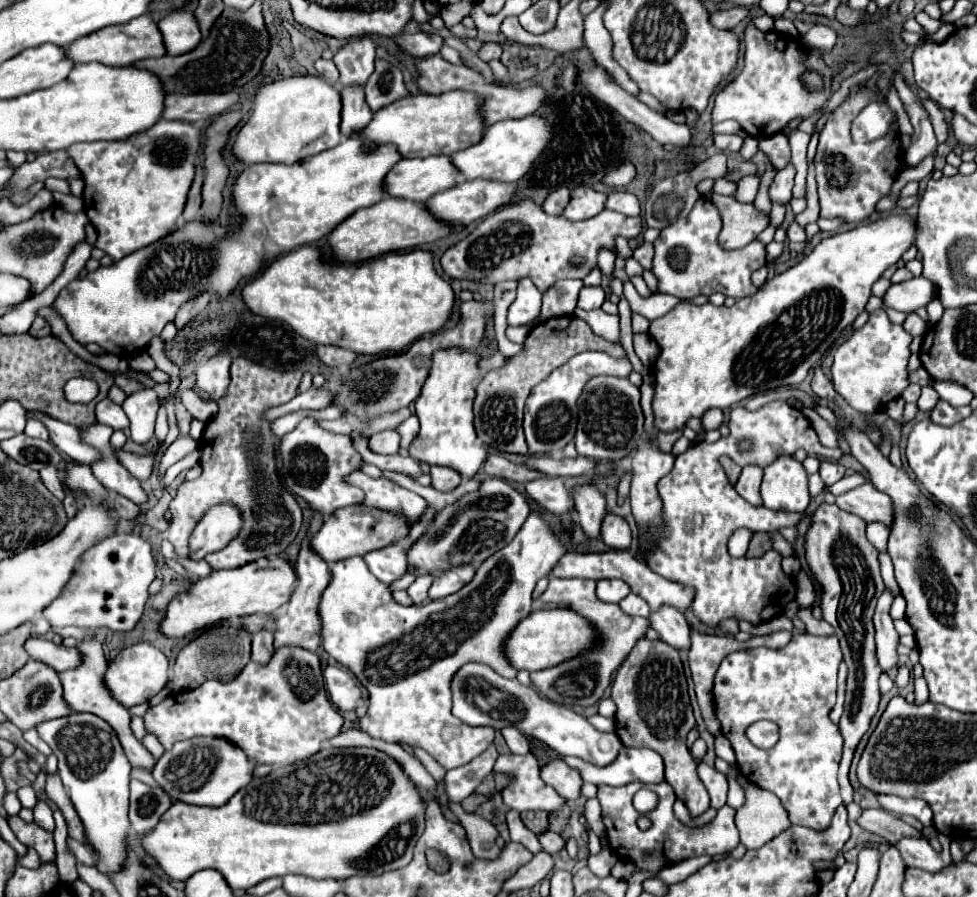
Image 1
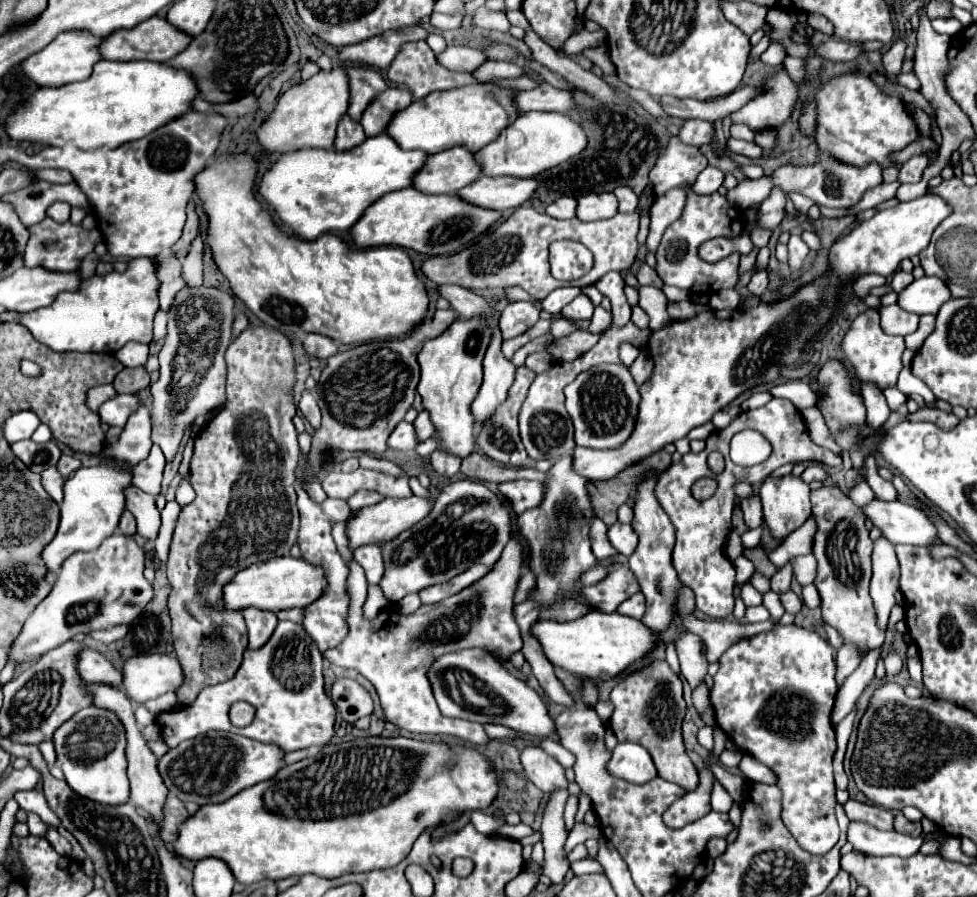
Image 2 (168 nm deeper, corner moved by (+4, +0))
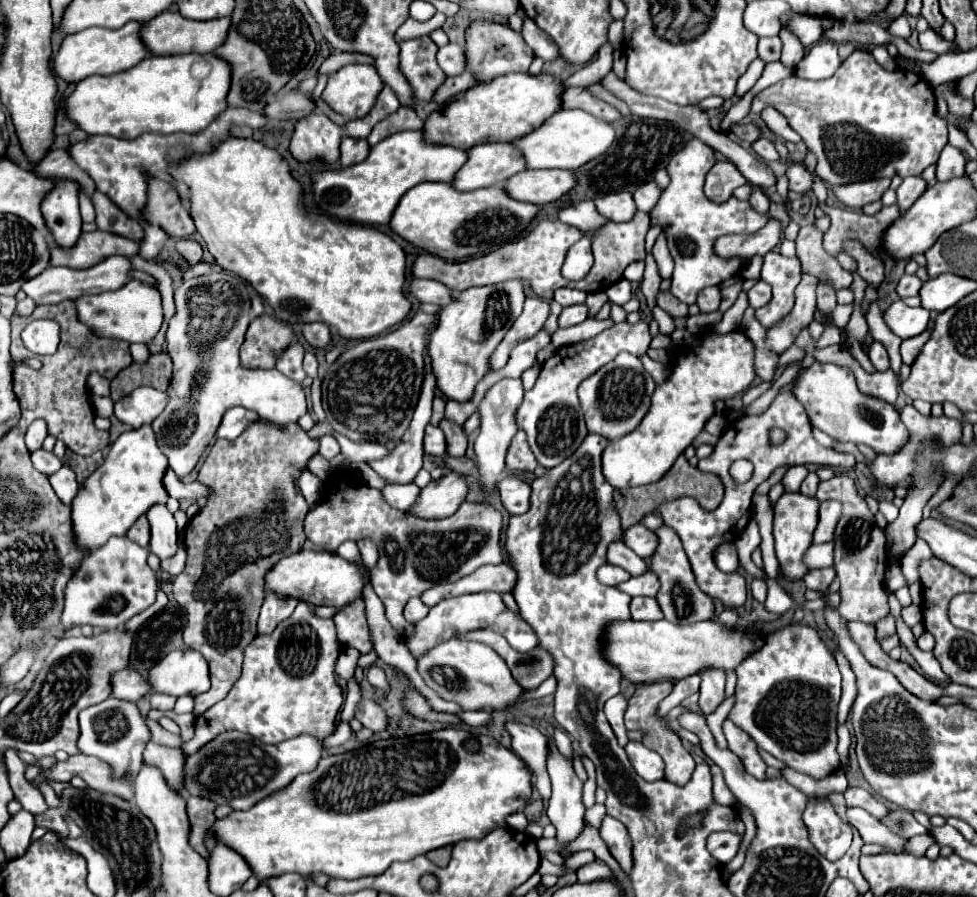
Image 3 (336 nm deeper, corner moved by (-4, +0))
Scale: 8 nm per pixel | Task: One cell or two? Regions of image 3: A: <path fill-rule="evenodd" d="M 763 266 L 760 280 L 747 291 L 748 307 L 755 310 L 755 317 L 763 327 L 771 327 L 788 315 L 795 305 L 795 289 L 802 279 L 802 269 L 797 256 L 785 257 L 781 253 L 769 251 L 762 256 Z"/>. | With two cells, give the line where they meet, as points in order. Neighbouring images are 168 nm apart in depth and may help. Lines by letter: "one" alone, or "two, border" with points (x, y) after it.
A: two, border (760, 280), (762, 279), (771, 289), (771, 297), (764, 305), (755, 310)

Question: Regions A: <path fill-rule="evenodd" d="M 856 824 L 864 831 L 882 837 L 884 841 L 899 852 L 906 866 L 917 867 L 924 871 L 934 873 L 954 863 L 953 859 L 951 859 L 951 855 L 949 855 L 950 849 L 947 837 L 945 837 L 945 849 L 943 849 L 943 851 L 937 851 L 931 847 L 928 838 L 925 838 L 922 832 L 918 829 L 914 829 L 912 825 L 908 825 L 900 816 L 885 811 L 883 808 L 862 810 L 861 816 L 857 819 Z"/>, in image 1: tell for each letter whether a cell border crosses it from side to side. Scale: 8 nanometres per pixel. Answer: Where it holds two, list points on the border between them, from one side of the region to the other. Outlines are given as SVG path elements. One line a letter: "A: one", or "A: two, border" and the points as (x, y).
A: two, border (923, 837), (903, 836), (892, 846)

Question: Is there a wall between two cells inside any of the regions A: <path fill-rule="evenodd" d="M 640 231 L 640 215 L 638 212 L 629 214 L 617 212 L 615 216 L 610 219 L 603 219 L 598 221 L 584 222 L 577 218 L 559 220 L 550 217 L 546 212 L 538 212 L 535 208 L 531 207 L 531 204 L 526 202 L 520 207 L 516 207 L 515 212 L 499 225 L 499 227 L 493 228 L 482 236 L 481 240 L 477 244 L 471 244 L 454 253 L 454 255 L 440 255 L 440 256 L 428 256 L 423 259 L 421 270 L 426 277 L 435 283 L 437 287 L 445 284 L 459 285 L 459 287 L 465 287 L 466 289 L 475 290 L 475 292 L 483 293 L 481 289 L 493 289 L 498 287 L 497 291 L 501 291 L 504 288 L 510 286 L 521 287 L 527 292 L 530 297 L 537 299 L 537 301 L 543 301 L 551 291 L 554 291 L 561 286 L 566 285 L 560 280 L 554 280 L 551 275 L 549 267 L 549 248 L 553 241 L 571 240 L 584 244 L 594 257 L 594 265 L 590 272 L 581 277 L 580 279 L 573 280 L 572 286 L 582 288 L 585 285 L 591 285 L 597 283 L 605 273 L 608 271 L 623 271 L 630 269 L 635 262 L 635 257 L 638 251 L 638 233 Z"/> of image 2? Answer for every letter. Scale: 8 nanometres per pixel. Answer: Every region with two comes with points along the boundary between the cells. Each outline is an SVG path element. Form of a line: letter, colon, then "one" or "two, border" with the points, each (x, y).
A: one

